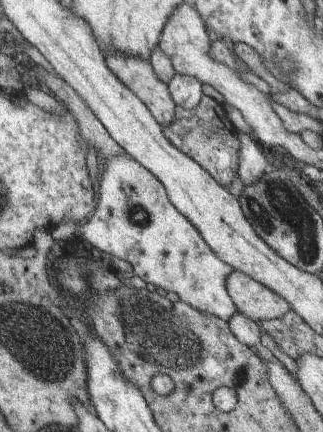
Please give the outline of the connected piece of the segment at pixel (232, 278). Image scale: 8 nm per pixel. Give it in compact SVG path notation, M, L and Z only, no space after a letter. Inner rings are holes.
M237 270L227 278L226 288L237 311L260 323L283 317L291 311L286 299Z

